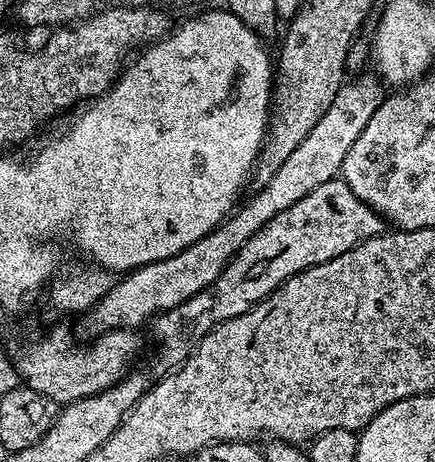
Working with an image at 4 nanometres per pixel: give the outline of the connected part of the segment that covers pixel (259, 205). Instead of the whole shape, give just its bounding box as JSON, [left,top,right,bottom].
[90,74,385,329]

